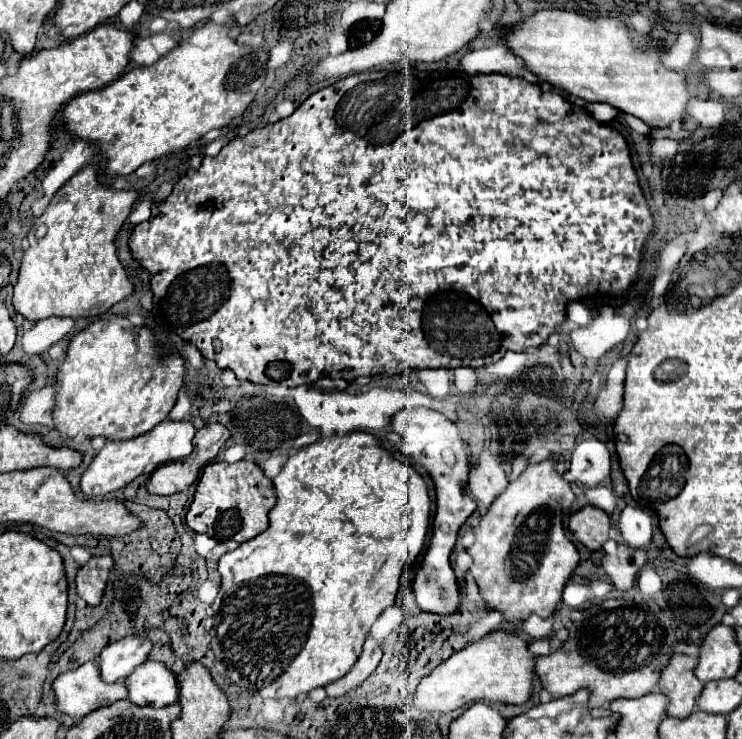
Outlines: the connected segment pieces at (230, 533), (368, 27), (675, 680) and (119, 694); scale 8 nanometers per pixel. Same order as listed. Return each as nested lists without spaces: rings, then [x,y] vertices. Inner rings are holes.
[[[241,460],[235,464],[211,462],[197,484],[195,500],[187,512],[187,526],[197,534],[205,534],[219,542],[233,538],[245,542],[269,528],[269,512],[275,506],[275,488],[271,478],[253,460]]]
[[[363,20],[363,22],[356,23],[350,31],[349,46],[354,49],[367,44],[380,31],[380,21]]]
[[[673,654],[669,666],[663,670],[659,688],[669,696],[667,714],[675,718],[687,718],[697,708],[697,694],[703,690],[703,682],[695,676],[699,658],[687,654]]]
[[[87,662],[57,676],[53,690],[57,696],[57,708],[75,718],[83,718],[85,714],[123,700],[129,694],[129,690],[125,690],[125,682],[101,682],[101,670],[97,662]]]

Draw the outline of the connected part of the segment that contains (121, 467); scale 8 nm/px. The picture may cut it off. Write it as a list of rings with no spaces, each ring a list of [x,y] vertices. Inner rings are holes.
[[[167,418],[161,424],[157,424],[153,430],[149,430],[137,438],[129,438],[125,442],[107,442],[99,450],[99,454],[93,458],[87,472],[81,476],[81,490],[87,496],[103,496],[103,494],[123,488],[125,484],[129,484],[133,478],[137,478],[141,474],[153,472],[157,466],[161,466],[165,462],[181,460],[181,458],[189,456],[191,440],[193,440],[195,432],[197,430],[195,430],[193,422],[187,422],[187,420],[175,422],[175,420]],[[151,466],[155,466],[155,468],[151,468]]]

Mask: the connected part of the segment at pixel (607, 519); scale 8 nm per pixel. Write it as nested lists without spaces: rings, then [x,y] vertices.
[[[585,506],[571,513],[569,520],[569,530],[573,536],[587,548],[599,550],[599,546],[591,544],[603,544],[609,540],[609,530],[611,530],[611,516],[595,506]]]

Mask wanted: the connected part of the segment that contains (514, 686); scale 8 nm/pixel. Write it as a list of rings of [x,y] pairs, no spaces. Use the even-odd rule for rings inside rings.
[[[491,632],[485,638],[467,644],[451,658],[441,662],[415,690],[415,706],[427,712],[451,712],[471,702],[505,702],[525,704],[531,696],[535,678],[535,656],[529,652],[529,642],[517,632]]]

